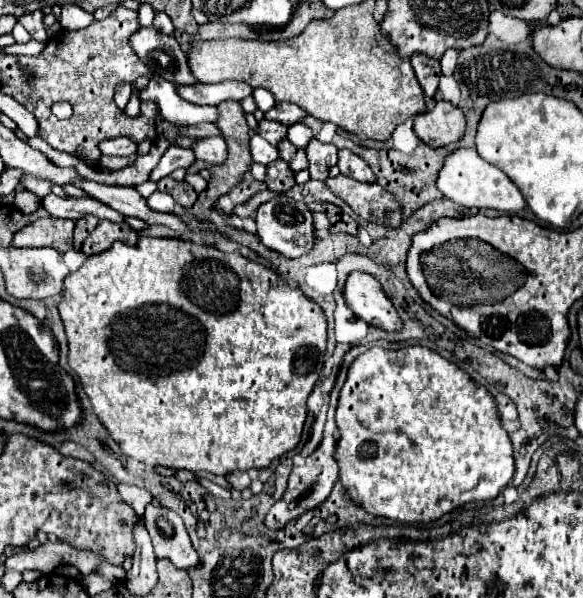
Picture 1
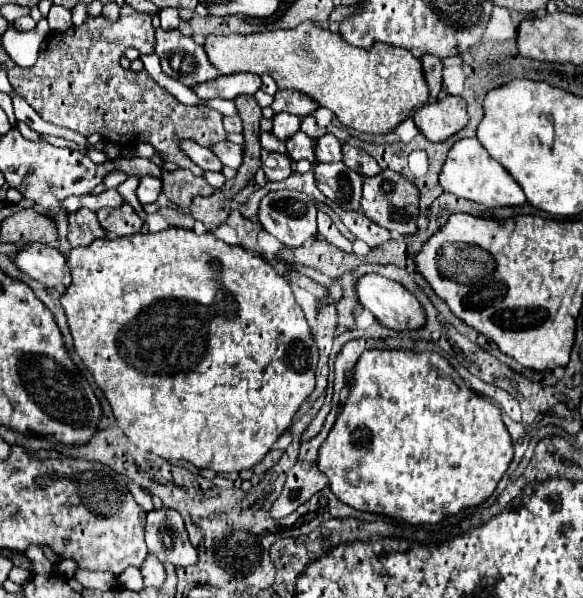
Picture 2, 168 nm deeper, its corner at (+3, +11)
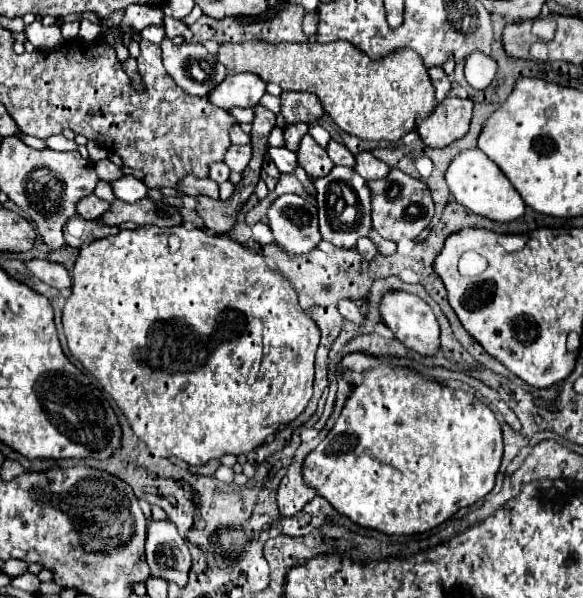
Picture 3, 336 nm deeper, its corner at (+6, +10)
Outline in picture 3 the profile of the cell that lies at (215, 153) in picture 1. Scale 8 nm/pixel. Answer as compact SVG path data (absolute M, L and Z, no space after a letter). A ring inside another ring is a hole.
M229 146L225 152L223 162L233 170L233 172L243 172L247 162L251 160L251 146Z

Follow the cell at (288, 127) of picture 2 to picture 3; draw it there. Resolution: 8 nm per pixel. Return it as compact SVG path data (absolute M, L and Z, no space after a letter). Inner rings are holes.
M299 122L299 124L287 124L285 126L285 148L289 150L297 150L297 144L299 144L299 138L307 132L307 124L305 122Z

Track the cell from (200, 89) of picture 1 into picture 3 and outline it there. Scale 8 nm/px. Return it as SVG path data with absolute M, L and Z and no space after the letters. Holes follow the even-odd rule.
M243 72L243 74L227 74L225 80L207 94L207 98L211 104L229 110L235 106L241 108L257 106L263 94L265 82L257 74Z

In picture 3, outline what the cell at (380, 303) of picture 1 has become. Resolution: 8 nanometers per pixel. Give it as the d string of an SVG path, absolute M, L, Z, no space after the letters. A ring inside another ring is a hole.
M391 288L381 296L379 314L381 314L383 324L407 348L411 348L411 350L415 350L415 352L419 352L423 356L433 356L435 350L439 348L439 324L437 324L437 318L433 314L433 310L427 306L427 302L423 302L419 296Z

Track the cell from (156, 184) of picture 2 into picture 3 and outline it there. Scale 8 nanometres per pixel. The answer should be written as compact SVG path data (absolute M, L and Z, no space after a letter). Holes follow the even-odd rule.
M123 176L121 180L113 182L111 188L113 188L115 196L123 202L137 202L147 196L147 186L141 180L137 180L135 176Z

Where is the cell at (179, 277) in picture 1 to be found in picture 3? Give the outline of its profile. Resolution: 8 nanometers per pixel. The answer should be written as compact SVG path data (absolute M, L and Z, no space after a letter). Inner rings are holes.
M183 225L174 226L172 228L172 234L180 238L181 246L179 246L179 250L171 252L171 250L169 250L169 232L171 232L171 230L159 228L159 226L141 226L141 228L137 228L137 230L121 230L117 236L107 236L107 238L103 238L103 240L95 240L95 242L91 242L91 244L83 244L83 246L79 248L79 256L77 256L75 266L73 266L73 290L71 290L71 296L67 298L65 308L63 308L63 330L65 330L65 336L67 336L67 344L69 344L71 354L83 364L85 370L89 370L89 372L101 382L103 390L117 402L117 406L119 406L121 412L125 414L125 418L127 418L129 426L133 428L135 436L137 436L139 440L143 440L143 442L147 444L147 448L149 448L153 454L159 454L159 456L163 456L163 458L177 456L177 458L181 458L183 462L187 462L189 466L205 466L209 460L213 460L213 458L221 460L225 454L235 454L235 456L239 456L239 454L249 454L251 450L255 450L255 448L259 448L261 444L265 444L267 438L273 436L273 434L279 430L279 426L285 426L285 424L293 422L293 420L307 408L307 402L309 402L309 398L311 398L311 394L313 394L313 362L315 362L315 352L317 352L317 346L319 346L319 328L317 328L315 322L301 310L299 300L297 300L297 294L295 294L295 290L291 288L291 284L289 284L279 272L275 272L273 268L269 268L267 262L265 262L265 258L261 258L259 254L249 252L245 246L237 244L237 242L231 240L229 236L212 236L205 228L188 230Z

